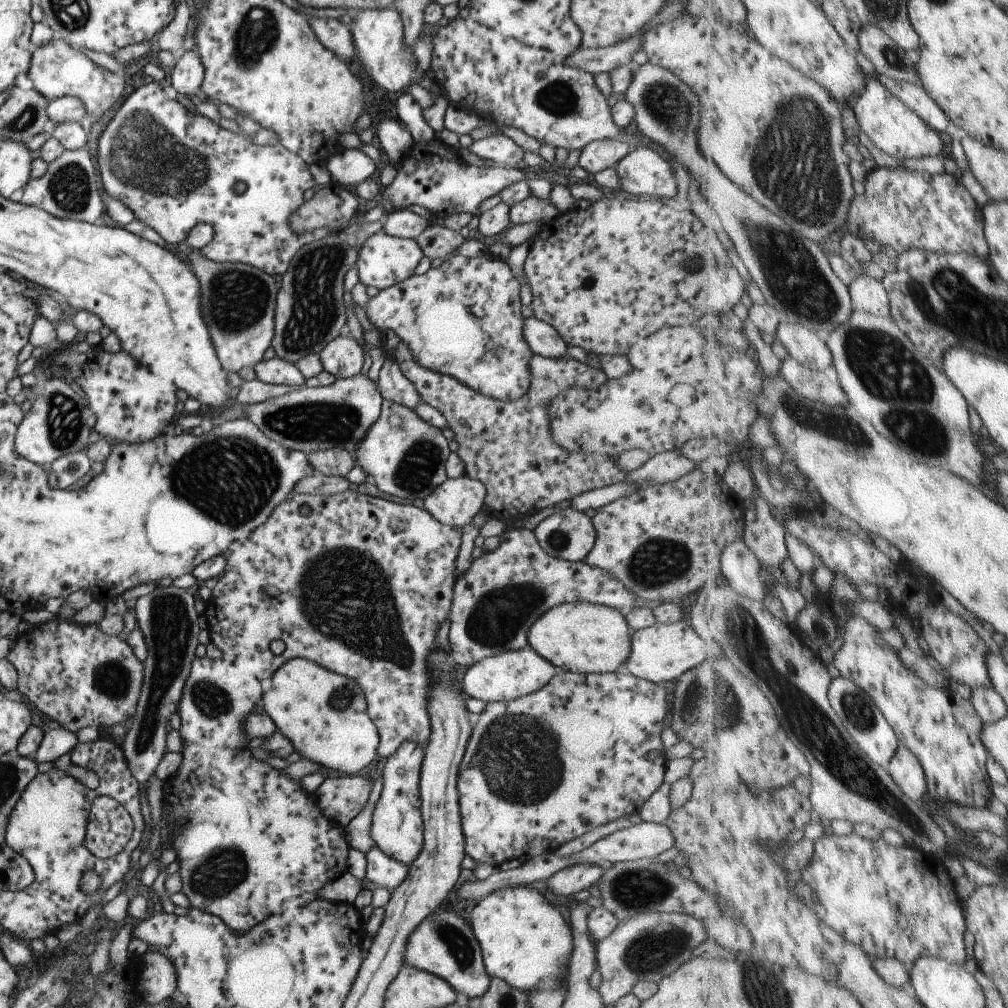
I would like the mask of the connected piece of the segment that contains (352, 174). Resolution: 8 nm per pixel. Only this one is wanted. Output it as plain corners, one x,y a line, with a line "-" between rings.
342,149
325,160
331,183
353,189
364,179
370,178
376,169
375,162
359,149

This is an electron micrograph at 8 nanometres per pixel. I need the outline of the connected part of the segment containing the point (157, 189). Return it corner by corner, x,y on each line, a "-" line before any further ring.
146,79
146,82
143,82
140,87
132,91
122,102
114,117
108,122
106,129
98,138
97,159
97,162
100,164
102,186
106,194
113,199
121,200
122,204
125,204
140,222
143,222
146,226
152,228
154,232
157,232
167,242
167,246
174,248
179,242
185,240
187,234
197,224
209,224
213,228
214,236
200,251
207,259
219,263
244,263
259,268
273,277
283,275
288,270
290,261
302,246
320,240
332,232
328,227
320,227
311,231
295,233
289,223
289,219
303,205
304,192
308,188
314,188
317,184
310,173
309,165
295,152
289,151
280,143
268,146
256,145
248,140
244,134
233,133
231,130
220,126
217,121
188,110
177,100
166,99
164,91
160,88
160,83
153,79

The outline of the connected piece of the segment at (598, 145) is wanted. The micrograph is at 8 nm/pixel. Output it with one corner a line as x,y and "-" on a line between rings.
620,138
596,139
581,148
577,163
586,172
595,174
616,166
617,162
622,160
629,152
628,144

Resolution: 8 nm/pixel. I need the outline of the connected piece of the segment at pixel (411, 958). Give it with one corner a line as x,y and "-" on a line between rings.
444,911
427,916
408,939
404,965
412,965
443,978
468,1002
484,996
491,981
472,927
458,913

